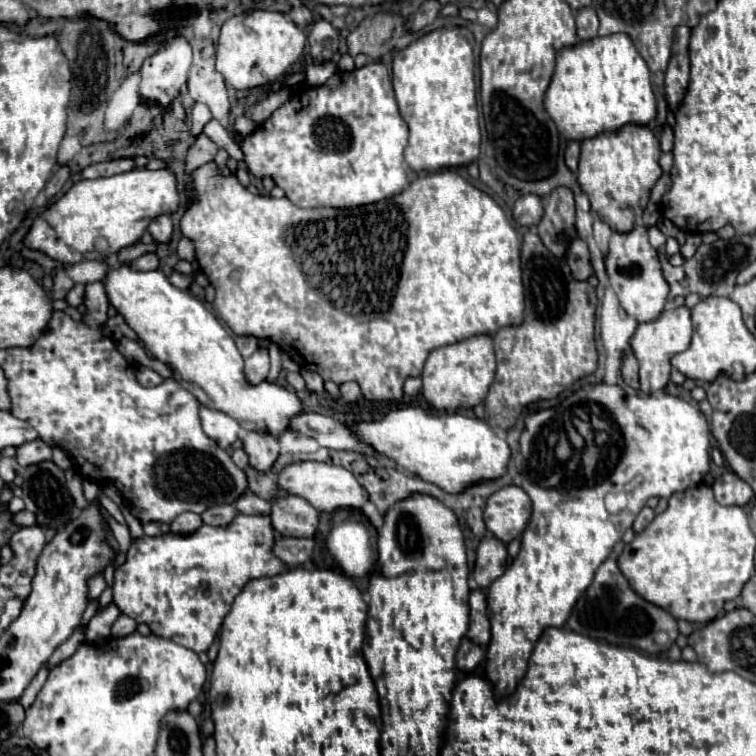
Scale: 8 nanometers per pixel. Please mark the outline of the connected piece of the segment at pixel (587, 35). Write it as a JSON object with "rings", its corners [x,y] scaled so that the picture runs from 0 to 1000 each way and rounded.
{"rings":[[[769,11],[763,16],[763,50],[766,56],[776,56],[790,48],[792,40],[792,24],[784,11]]]}

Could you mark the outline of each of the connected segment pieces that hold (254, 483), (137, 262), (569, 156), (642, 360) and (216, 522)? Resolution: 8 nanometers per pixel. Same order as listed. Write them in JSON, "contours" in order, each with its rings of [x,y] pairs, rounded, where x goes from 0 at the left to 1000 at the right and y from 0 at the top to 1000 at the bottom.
{"contours":[[[[329,619],[329,622],[327,622],[327,635],[329,635],[329,648],[332,648],[335,653],[340,653],[340,656],[348,659],[348,661],[361,664],[369,643],[366,643],[366,635],[364,635],[364,630],[361,630],[358,624],[345,627],[345,624]]],[[[189,336],[184,341],[179,341],[173,349],[171,349],[176,357],[184,357],[184,360],[194,360],[194,357],[208,357],[210,352],[210,344],[205,336]]],[[[753,188],[750,201],[747,201],[747,214],[750,220],[763,228],[763,214],[766,214],[766,188]]],[[[901,405],[896,410],[880,410],[869,426],[845,429],[840,437],[840,444],[835,450],[835,460],[840,474],[845,476],[845,519],[848,521],[866,521],[882,513],[885,508],[885,492],[888,492],[888,471],[909,463],[914,452],[914,410],[909,405]]],[[[284,669],[284,672],[276,672],[271,675],[269,683],[269,693],[276,693],[276,696],[303,696],[306,688],[311,685],[311,669]]]]}

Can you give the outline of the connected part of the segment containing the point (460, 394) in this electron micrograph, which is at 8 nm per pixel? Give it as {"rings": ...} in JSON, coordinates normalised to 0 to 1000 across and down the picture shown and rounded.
{"rings":[[[623,444],[597,458],[578,460],[567,468],[560,487],[560,524],[575,542],[602,545],[607,540],[626,540],[636,534],[655,497],[655,466],[649,444]]]}

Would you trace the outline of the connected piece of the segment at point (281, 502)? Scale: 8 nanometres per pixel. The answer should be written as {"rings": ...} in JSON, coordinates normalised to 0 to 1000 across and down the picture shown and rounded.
{"rings":[[[377,656],[361,664],[358,688],[366,704],[385,712],[414,712],[422,693],[422,677],[396,656]]]}

